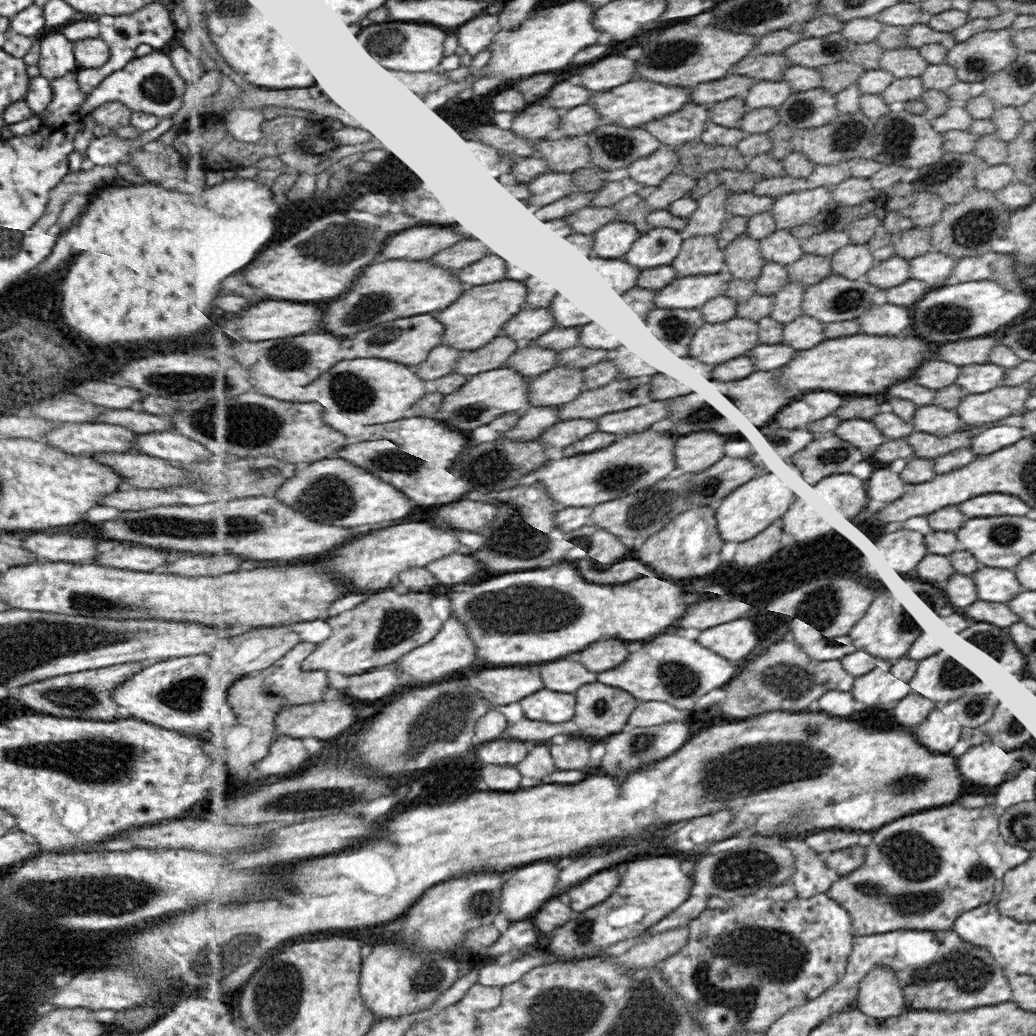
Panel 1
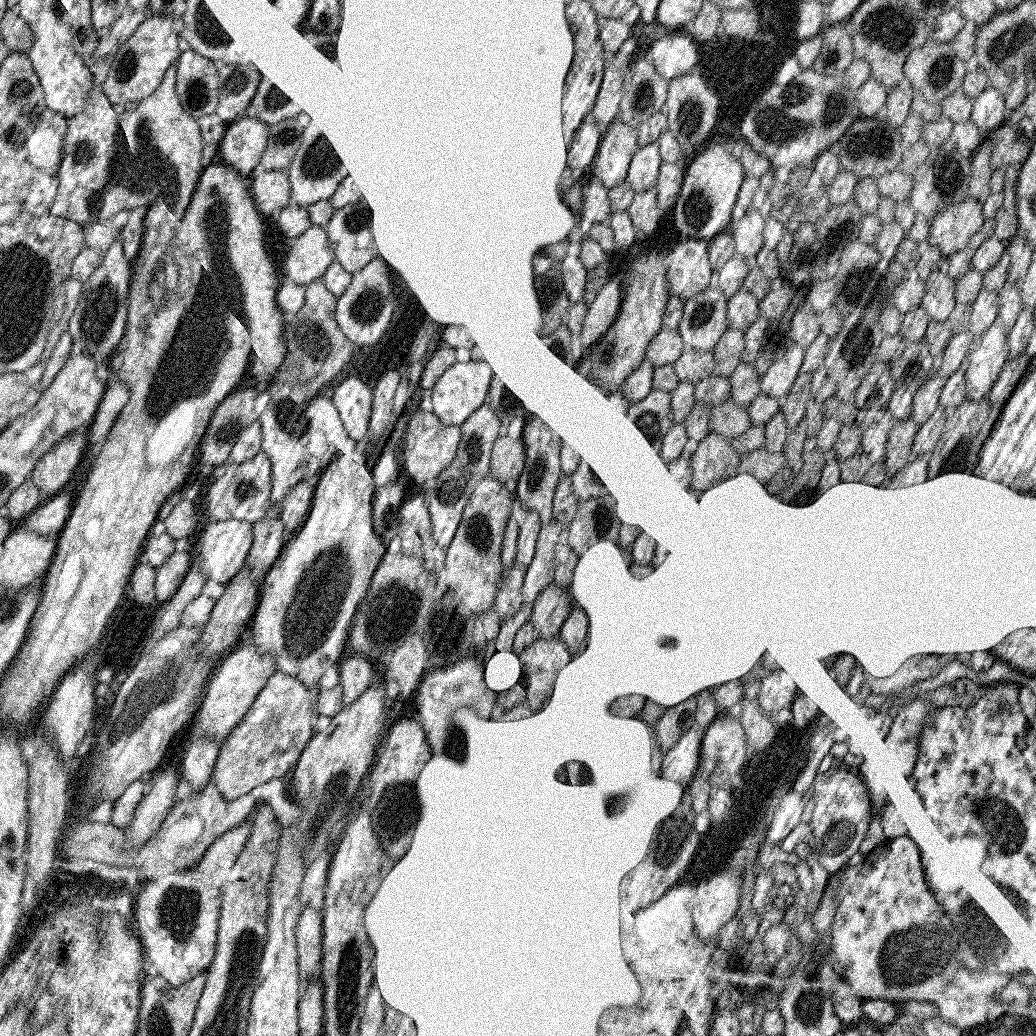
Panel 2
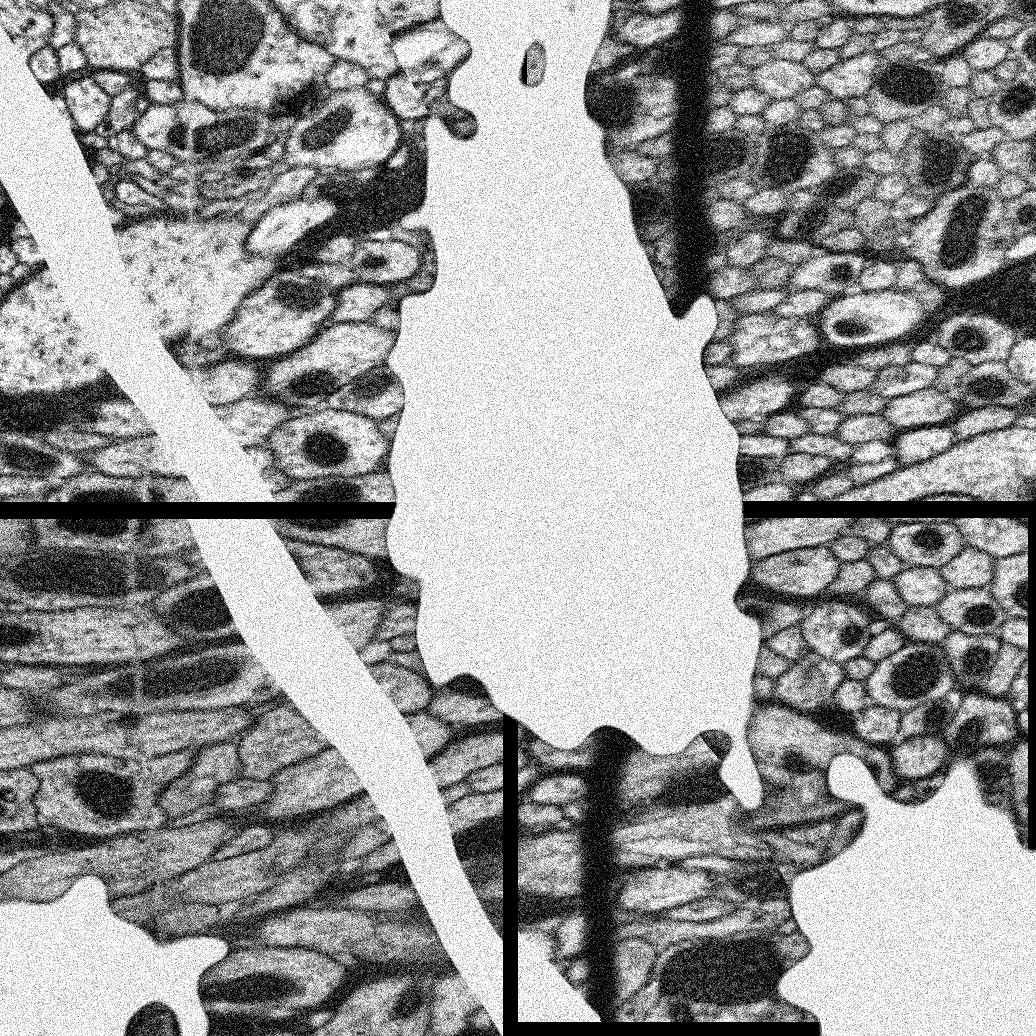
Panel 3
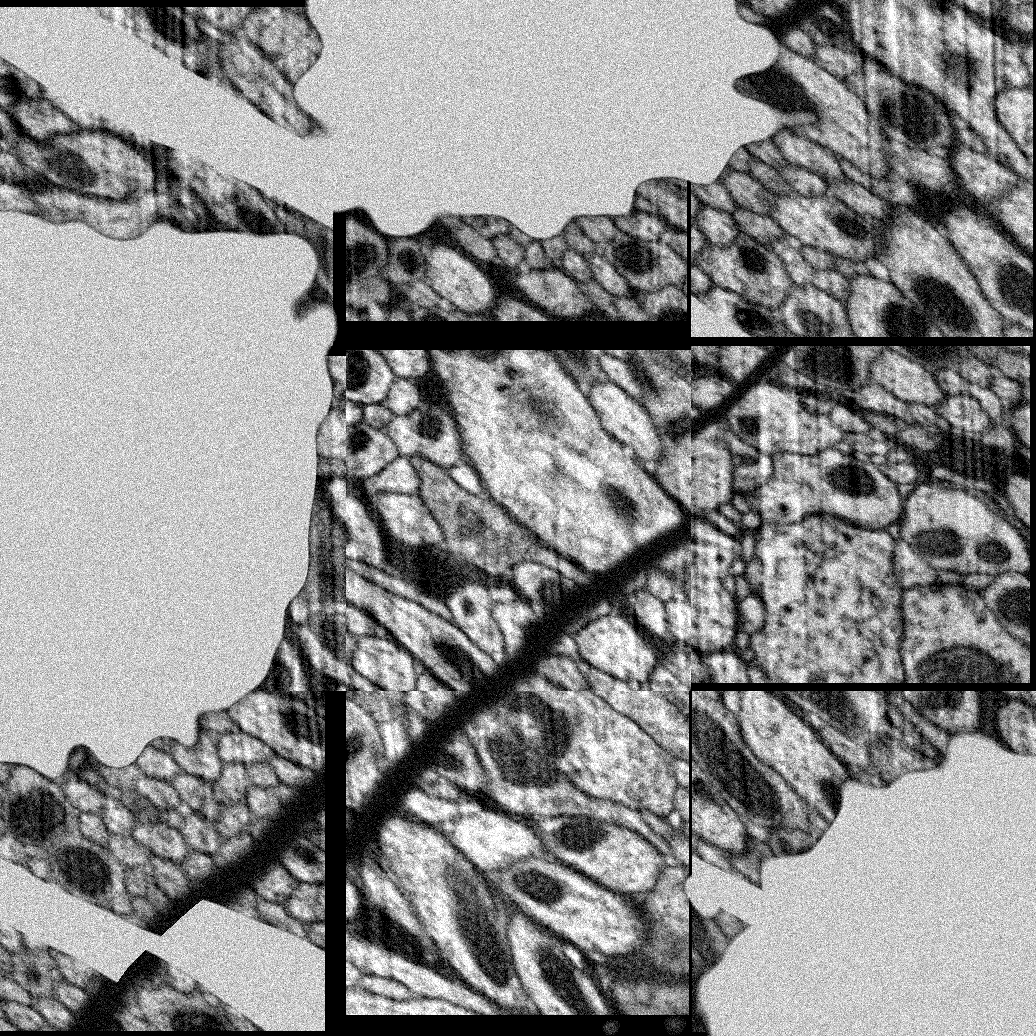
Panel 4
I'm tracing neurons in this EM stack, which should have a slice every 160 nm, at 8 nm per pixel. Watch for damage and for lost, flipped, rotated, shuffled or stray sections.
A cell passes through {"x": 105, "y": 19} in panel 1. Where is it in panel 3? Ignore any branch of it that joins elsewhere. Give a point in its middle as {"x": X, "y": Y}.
{"x": 121, "y": 115}

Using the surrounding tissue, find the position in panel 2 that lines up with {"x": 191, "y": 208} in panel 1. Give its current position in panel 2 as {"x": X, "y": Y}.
{"x": 681, "y": 975}

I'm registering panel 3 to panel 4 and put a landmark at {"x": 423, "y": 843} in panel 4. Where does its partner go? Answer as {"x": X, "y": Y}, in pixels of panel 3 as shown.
{"x": 526, "y": 922}

